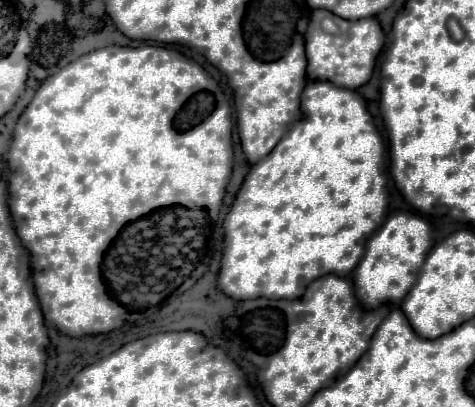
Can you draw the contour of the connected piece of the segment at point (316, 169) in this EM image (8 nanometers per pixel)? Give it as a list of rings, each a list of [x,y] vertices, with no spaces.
[[[310,81],[308,87],[302,93],[302,111],[304,119],[296,121],[292,129],[280,139],[280,143],[258,163],[249,165],[250,169],[245,176],[239,190],[234,194],[235,199],[231,205],[230,213],[224,219],[224,257],[222,257],[222,267],[218,275],[218,285],[220,289],[234,297],[234,299],[254,299],[254,297],[268,297],[268,299],[298,299],[304,293],[304,283],[326,275],[326,273],[336,273],[336,275],[350,275],[354,267],[360,263],[366,241],[368,237],[384,223],[386,219],[386,207],[388,207],[388,191],[386,191],[386,175],[384,175],[384,143],[374,127],[372,115],[368,113],[366,101],[360,93],[344,87],[336,87],[330,81]]]

